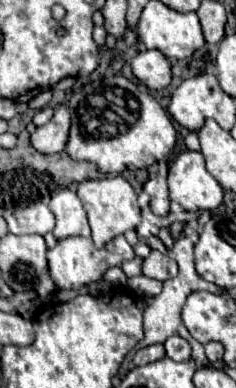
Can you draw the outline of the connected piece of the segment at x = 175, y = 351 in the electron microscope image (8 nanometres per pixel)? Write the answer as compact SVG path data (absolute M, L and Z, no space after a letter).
M171 336L169 340L165 340L165 350L167 350L167 356L175 362L183 362L191 358L191 346L181 336Z

